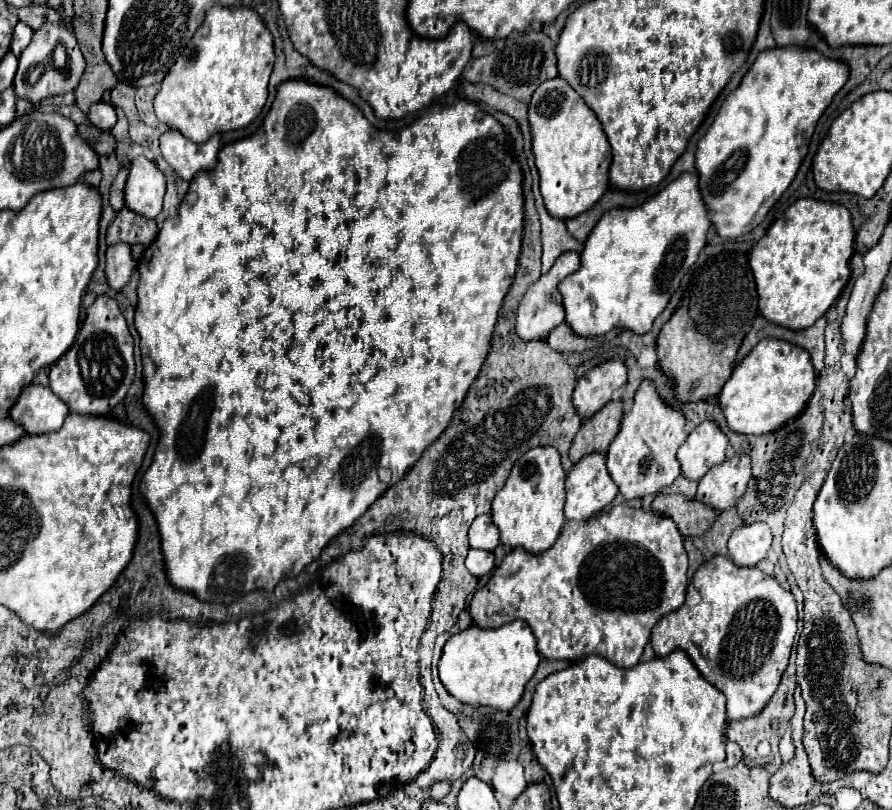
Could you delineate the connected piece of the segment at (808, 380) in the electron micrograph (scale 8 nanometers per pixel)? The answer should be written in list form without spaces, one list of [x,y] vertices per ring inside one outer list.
[[[760,340],[760,344],[734,366],[732,376],[718,394],[718,404],[732,432],[768,434],[778,430],[786,420],[796,418],[806,408],[814,388],[816,372],[804,348],[782,340]]]

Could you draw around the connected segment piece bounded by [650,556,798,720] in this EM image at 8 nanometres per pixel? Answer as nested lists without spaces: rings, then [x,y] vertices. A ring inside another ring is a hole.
[[[714,556],[696,570],[682,608],[666,614],[652,628],[650,644],[658,658],[664,658],[674,650],[684,650],[692,658],[700,674],[726,694],[728,720],[740,720],[762,712],[762,708],[776,692],[780,678],[788,666],[796,634],[796,620],[796,600],[792,592],[784,590],[774,576],[768,576],[758,568],[740,568],[726,556]]]

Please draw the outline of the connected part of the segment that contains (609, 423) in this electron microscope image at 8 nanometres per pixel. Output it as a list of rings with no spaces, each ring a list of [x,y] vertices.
[[[608,402],[602,412],[594,414],[588,420],[582,420],[580,432],[576,434],[572,446],[570,446],[570,460],[576,464],[582,456],[592,452],[608,452],[608,446],[618,434],[620,422],[624,416],[622,402]]]

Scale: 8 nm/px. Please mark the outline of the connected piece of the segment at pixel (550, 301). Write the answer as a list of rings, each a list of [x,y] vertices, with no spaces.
[[[564,252],[554,262],[554,266],[530,286],[530,290],[524,294],[524,298],[520,300],[518,310],[516,310],[516,334],[522,340],[526,340],[526,342],[530,342],[530,340],[542,340],[542,338],[546,338],[550,334],[552,328],[556,328],[558,324],[562,324],[562,320],[564,320],[564,308],[562,308],[562,298],[560,298],[556,286],[566,276],[574,274],[578,268],[580,268],[580,254],[578,252]]]

